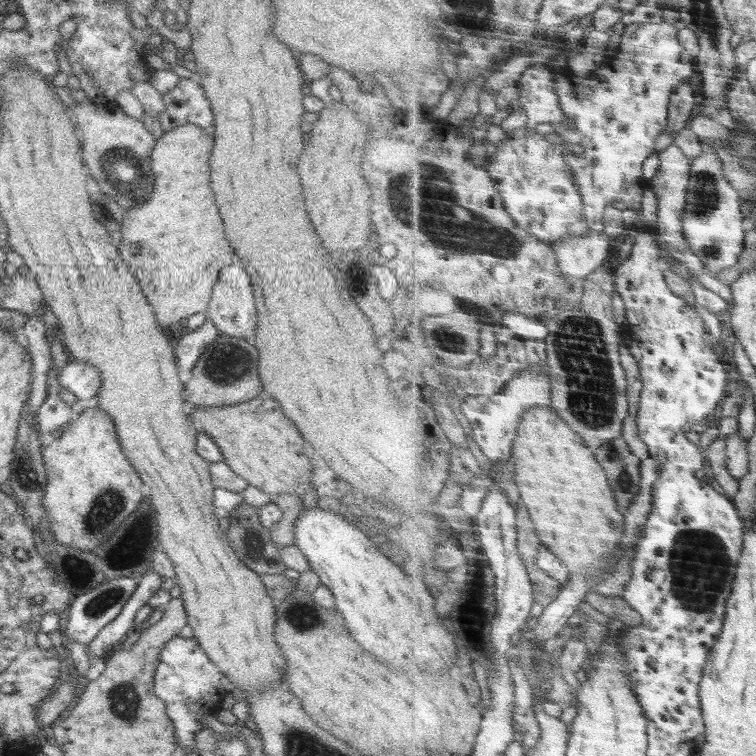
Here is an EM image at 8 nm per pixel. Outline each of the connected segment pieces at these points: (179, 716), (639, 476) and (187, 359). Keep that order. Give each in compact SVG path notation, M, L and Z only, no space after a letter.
M175 636L161 650L155 670L153 691L166 704L166 714L173 722L178 748L184 753L198 752L195 734L205 729L203 720L223 708L223 699L234 690L234 684L206 656L195 639Z
M622 437L616 441L608 441L596 450L595 456L611 479L612 491L615 492L620 507L627 510L642 492L644 461L632 454L628 442Z
M206 317L205 325L195 331L176 331L174 334L174 354L177 367L192 370L200 355L220 334L210 317Z

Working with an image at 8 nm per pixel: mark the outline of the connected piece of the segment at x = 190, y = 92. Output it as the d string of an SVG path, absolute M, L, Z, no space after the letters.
M179 79L178 85L162 94L166 110L157 119L164 132L182 125L196 125L211 131L214 113L197 79Z

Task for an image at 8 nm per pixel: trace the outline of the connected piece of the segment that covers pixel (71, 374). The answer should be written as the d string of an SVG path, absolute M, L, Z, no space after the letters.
M71 360L57 374L59 385L68 392L76 395L78 400L85 398L97 398L97 394L102 384L100 371L85 361Z

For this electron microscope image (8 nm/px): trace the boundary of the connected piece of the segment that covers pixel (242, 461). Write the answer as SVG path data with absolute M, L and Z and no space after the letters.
M256 397L255 399L241 402L233 405L226 405L221 407L198 407L197 409L189 409L190 420L196 419L196 421L202 424L204 429L204 434L206 434L212 441L216 442L218 449L223 457L223 462L232 469L238 476L241 476L247 485L253 486L271 496L278 496L278 494L292 494L298 502L302 503L302 496L306 495L306 492L312 490L312 484L310 484L310 474L312 474L312 464L310 464L310 458L306 454L306 448L304 448L304 440L300 436L300 432L296 430L294 423L290 422L286 416L284 416L283 408L280 406L279 402L276 402L272 397L270 398L261 398Z

